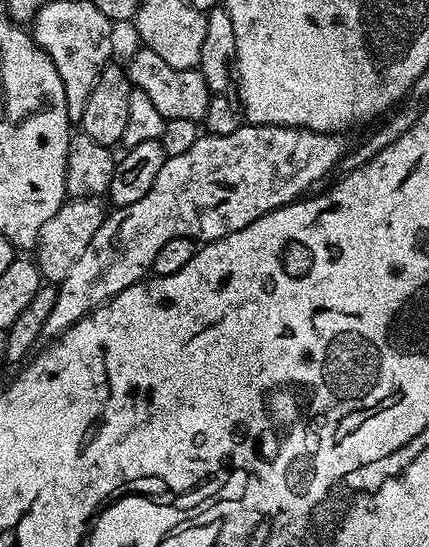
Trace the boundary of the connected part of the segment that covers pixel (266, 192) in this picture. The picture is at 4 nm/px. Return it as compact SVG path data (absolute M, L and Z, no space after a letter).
M249 123L239 124L236 131L232 131L232 135L216 135L215 133L203 134L199 136L196 143L192 145L191 150L184 151L181 155L172 156L166 159L160 172L156 175L155 182L152 183L151 190L148 191L144 198L139 202L130 204L128 207L117 208L111 216L105 216L96 234L93 235L92 240L85 247L84 252L80 255L80 259L76 259L75 266L68 271L68 275L64 275L62 281L57 282L56 288L58 294L56 295L56 303L52 306L51 313L48 314L48 319L44 322L42 328L42 337L46 339L61 338L64 331L68 331L73 325L82 317L86 317L89 313L93 313L95 309L106 304L111 297L120 295L120 291L127 289L129 285L135 285L136 282L143 280L144 276L149 274L153 268L157 252L164 247L168 240L174 238L188 238L196 243L205 243L207 241L215 241L224 235L232 235L232 231L240 231L240 227L248 227L248 223L252 223L256 219L260 219L260 215L264 215L273 209L279 209L285 205L291 205L293 201L299 200L307 192L309 185L314 184L320 180L321 177L326 176L332 172L339 162L342 161L348 152L346 141L342 138L341 132L336 133L317 133L311 129L297 129L296 127L288 127L287 125L252 125Z

